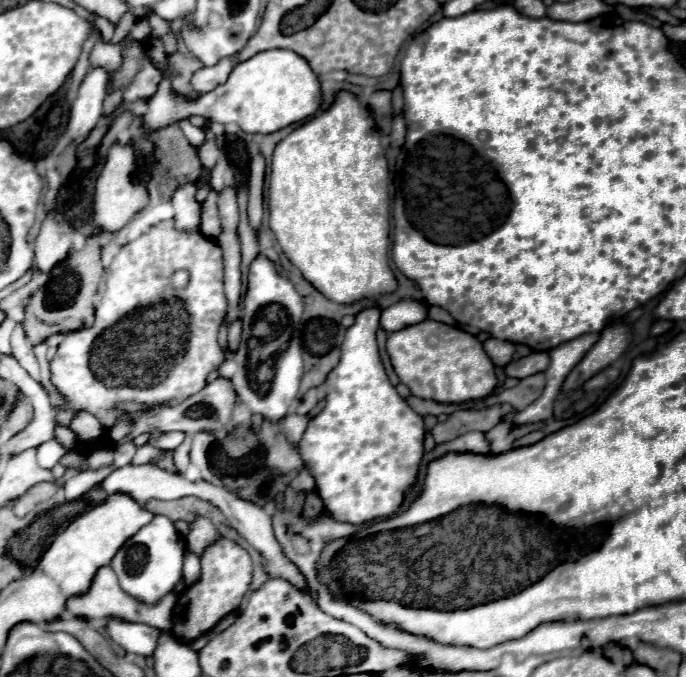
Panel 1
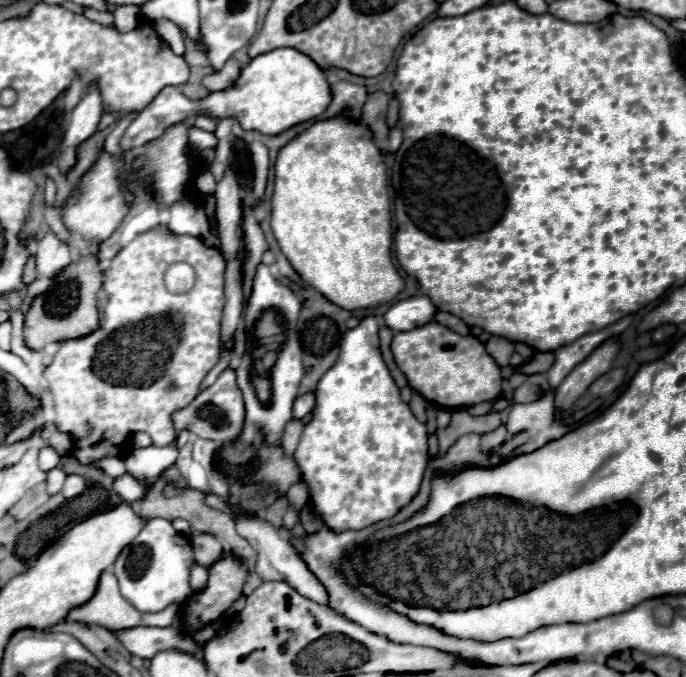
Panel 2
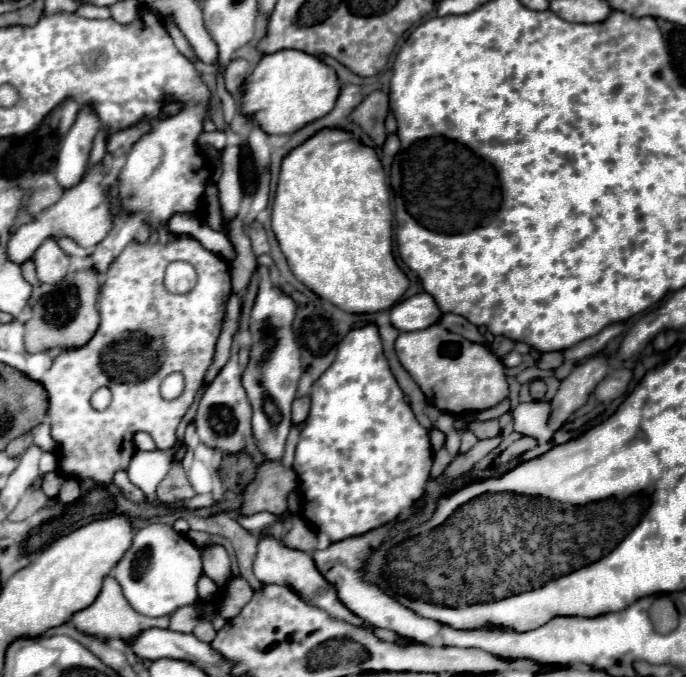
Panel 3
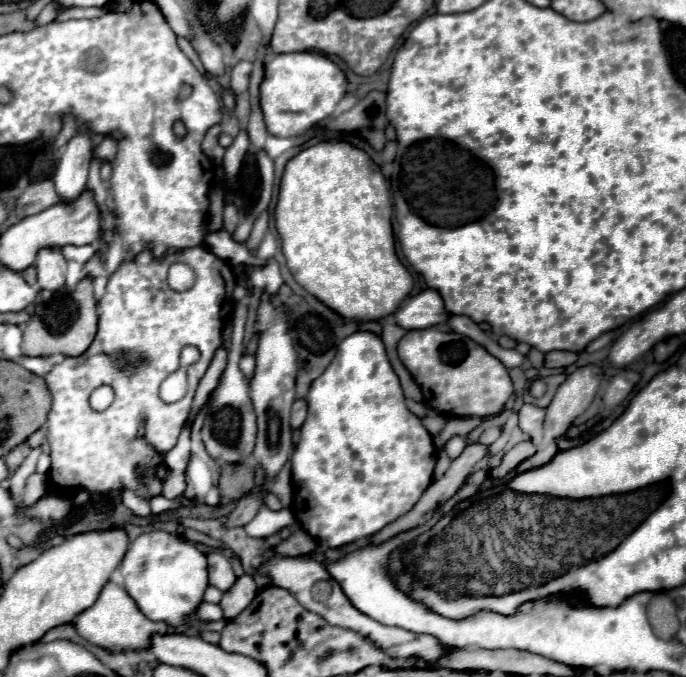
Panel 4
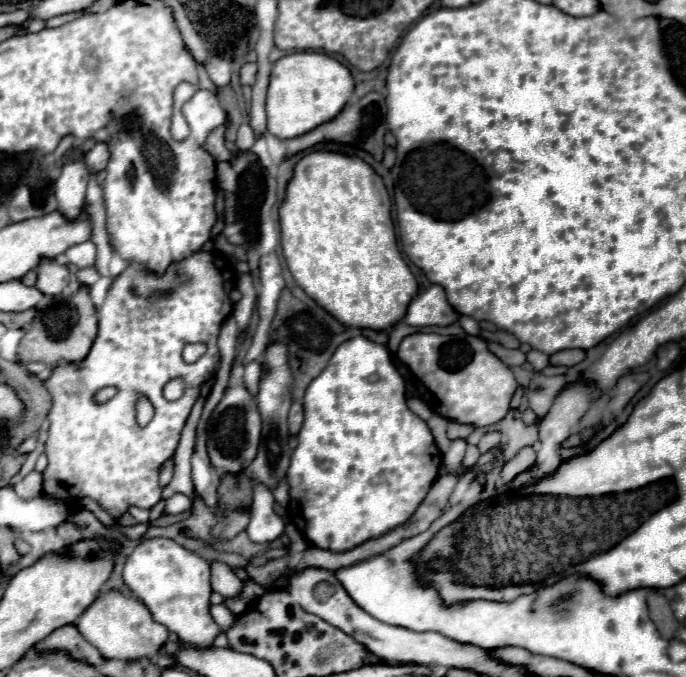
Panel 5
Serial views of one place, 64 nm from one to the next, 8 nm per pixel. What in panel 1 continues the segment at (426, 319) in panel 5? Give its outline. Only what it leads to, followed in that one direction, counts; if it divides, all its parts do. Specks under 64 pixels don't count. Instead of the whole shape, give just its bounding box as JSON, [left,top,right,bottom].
[380,300,428,334]

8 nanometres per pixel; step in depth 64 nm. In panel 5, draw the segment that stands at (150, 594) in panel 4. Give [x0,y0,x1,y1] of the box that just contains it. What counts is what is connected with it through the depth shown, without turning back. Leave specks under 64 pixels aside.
[124,538,220,648]

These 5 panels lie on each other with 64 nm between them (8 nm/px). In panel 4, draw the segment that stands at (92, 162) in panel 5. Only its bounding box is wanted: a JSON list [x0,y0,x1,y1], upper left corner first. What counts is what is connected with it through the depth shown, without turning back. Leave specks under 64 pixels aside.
[92,136,116,162]

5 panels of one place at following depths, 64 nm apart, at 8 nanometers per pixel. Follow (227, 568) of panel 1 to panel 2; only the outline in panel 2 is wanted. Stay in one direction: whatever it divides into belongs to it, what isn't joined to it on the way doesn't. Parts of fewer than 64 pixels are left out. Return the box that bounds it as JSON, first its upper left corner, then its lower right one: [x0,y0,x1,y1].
[186,558,246,632]

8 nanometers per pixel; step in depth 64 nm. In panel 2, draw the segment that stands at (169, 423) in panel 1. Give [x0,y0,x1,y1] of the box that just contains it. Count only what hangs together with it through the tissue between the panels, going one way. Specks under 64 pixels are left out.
[174,368,246,444]

